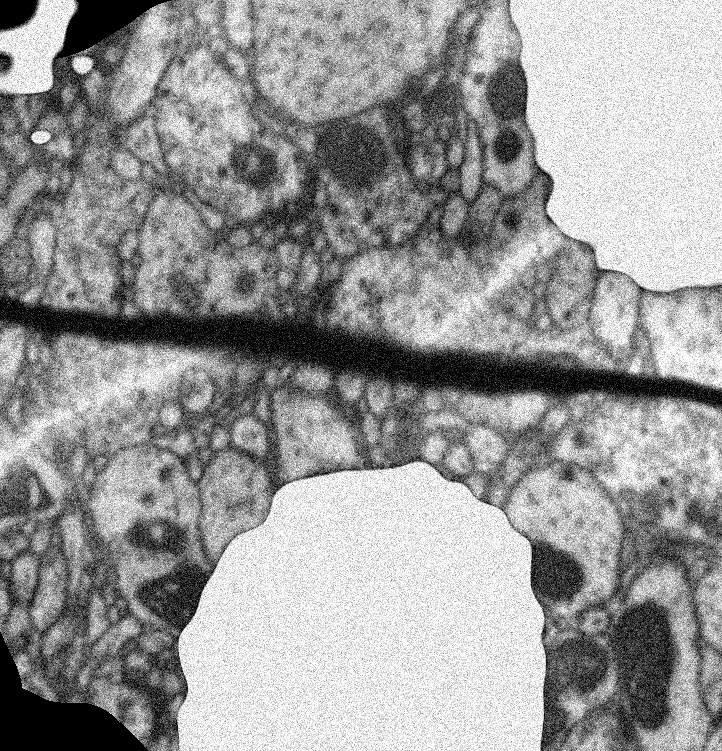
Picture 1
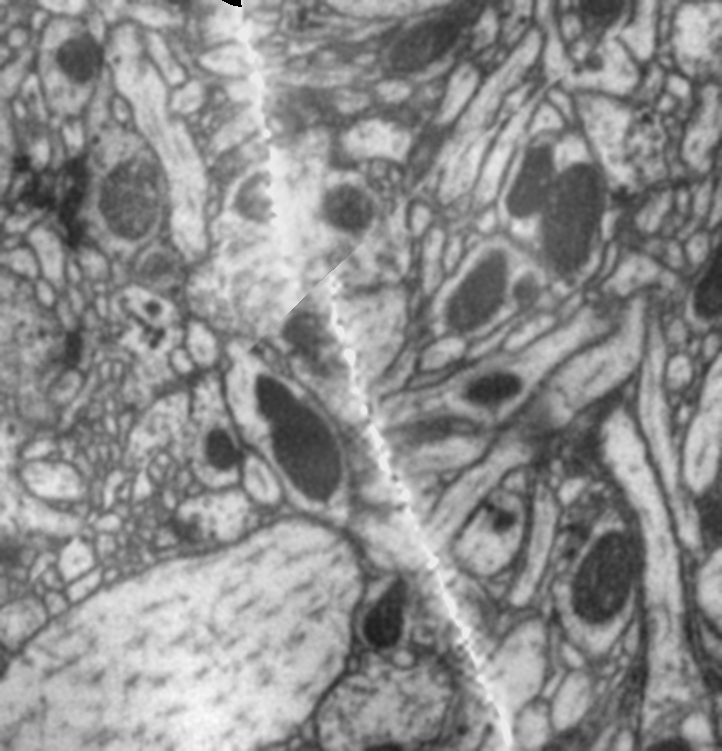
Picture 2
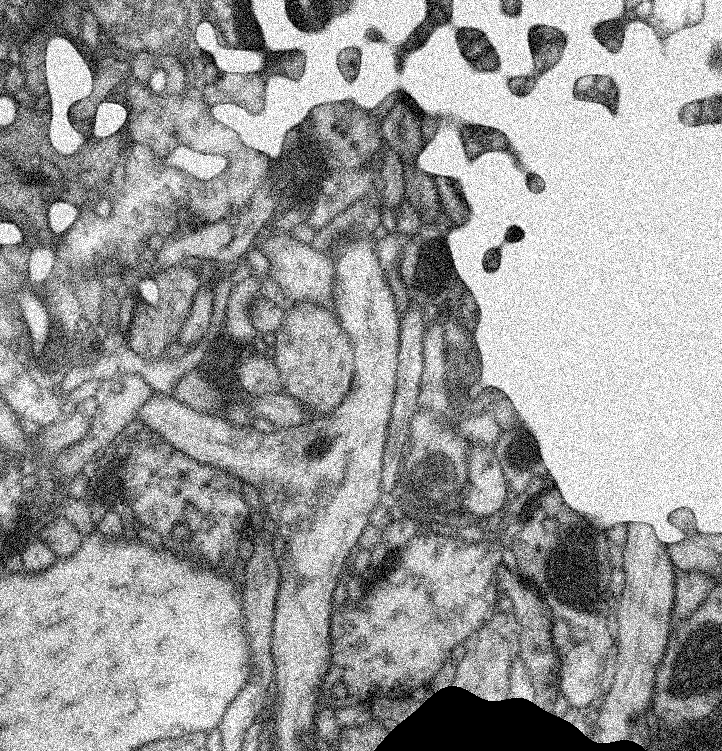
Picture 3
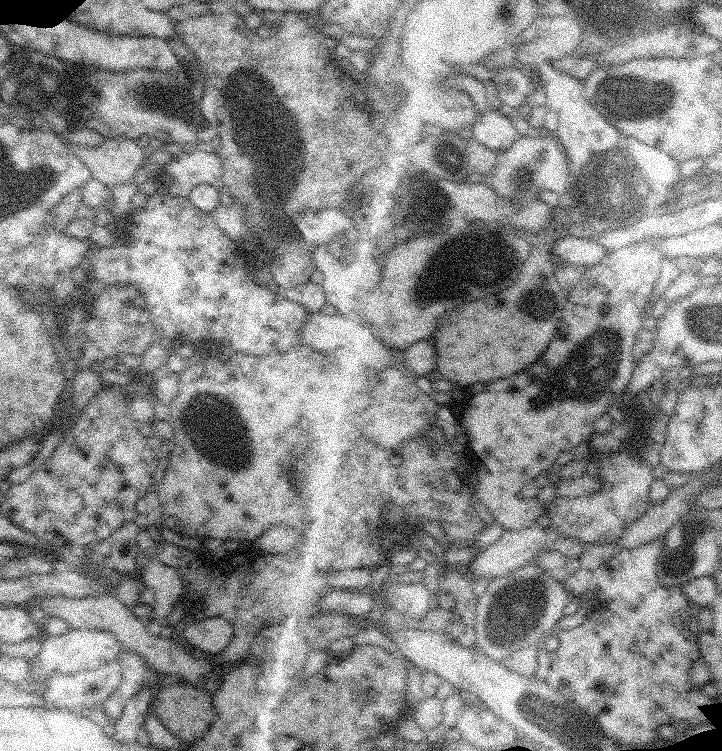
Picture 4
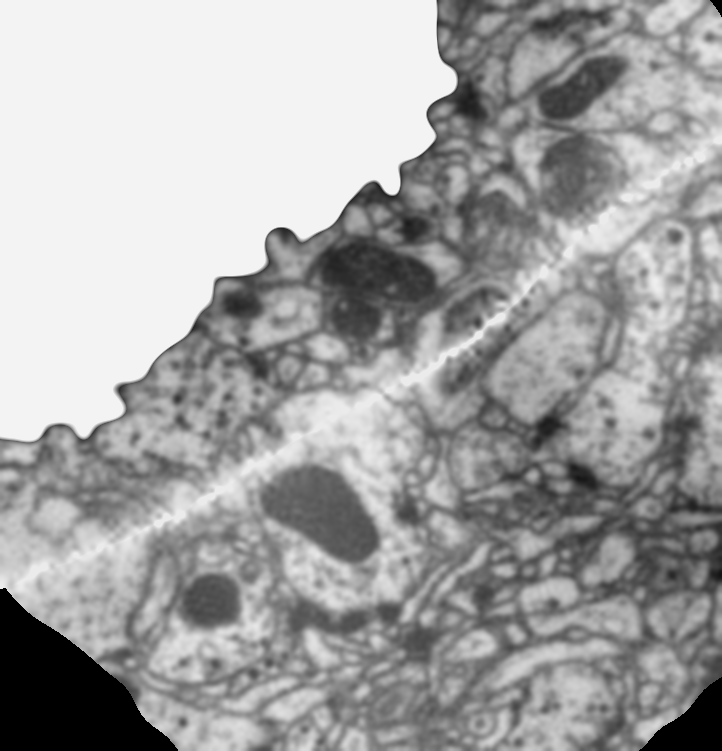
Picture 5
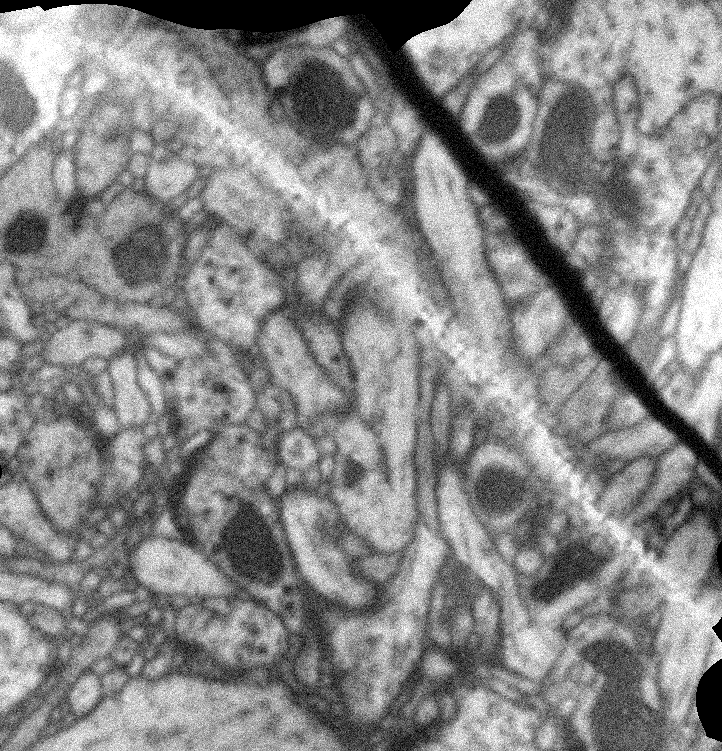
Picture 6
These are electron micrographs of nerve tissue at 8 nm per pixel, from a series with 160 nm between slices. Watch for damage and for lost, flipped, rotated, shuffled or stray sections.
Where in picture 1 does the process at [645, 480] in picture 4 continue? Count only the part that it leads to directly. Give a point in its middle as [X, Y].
[52, 598]

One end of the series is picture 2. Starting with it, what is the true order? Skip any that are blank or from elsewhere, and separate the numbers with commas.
2, 6, 3, 5, 4, 1

